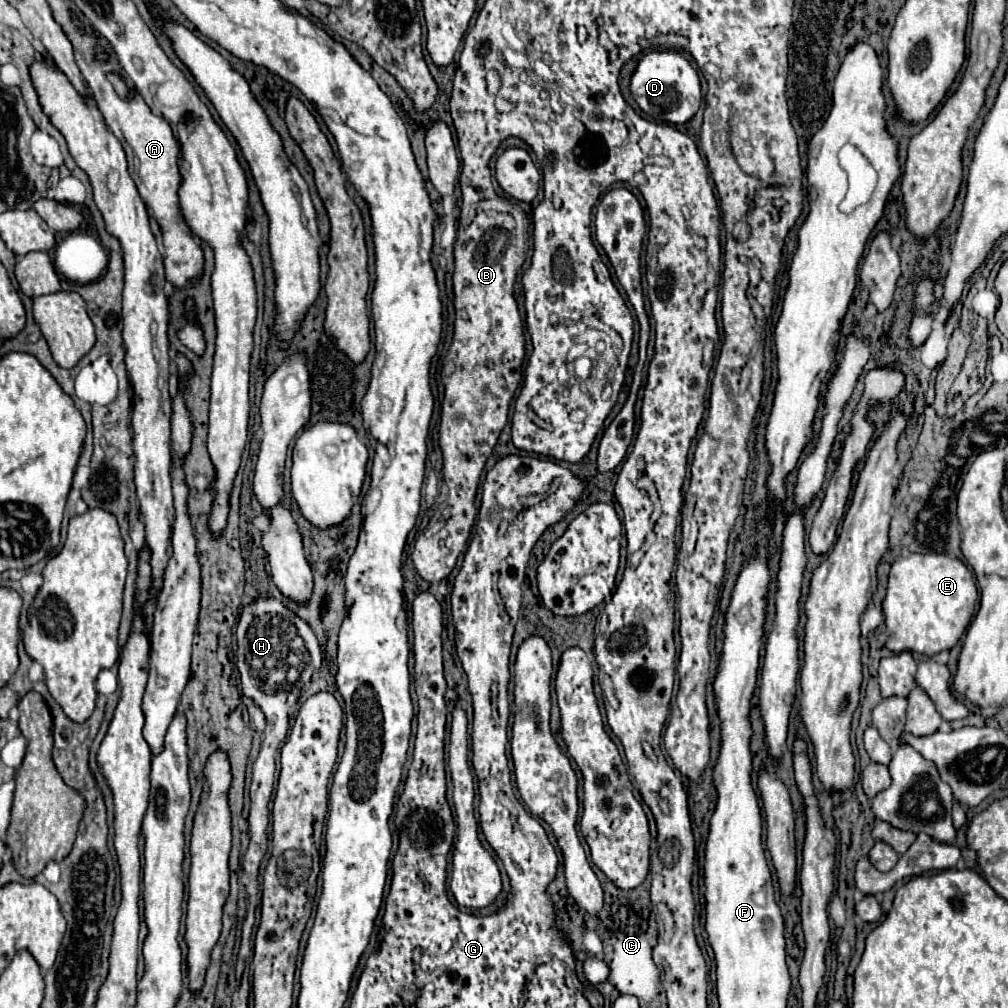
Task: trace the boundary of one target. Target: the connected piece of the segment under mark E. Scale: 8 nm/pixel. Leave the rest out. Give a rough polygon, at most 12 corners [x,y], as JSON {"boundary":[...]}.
{"boundary":[[960,559],[892,563],[882,603],[894,653],[950,651],[974,613]]}

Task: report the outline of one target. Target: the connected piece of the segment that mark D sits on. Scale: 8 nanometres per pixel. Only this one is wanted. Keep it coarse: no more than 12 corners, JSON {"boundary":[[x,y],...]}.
{"boundary":[[676,51],[646,53],[630,91],[654,121],[686,123],[700,77]]}

